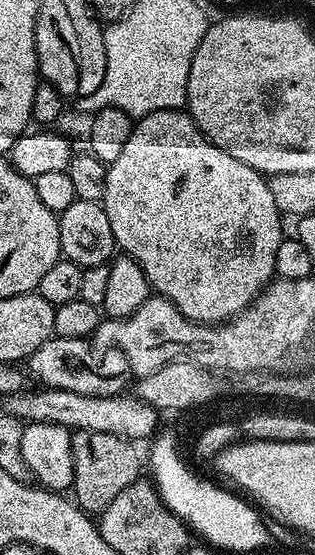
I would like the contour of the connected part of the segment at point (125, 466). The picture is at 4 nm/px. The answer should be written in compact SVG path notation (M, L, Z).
M77 431L71 436L74 483L72 497L79 509L101 515L125 488L139 480L144 461L138 458L139 446L124 437L107 435L105 431Z

